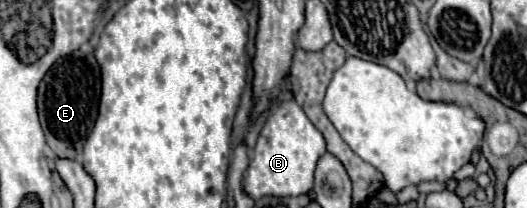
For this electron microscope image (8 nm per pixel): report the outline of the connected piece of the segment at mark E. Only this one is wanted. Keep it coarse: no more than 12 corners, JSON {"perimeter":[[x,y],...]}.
{"perimeter":[[93,53],[59,59],[37,107],[57,157],[81,159],[97,119]]}

